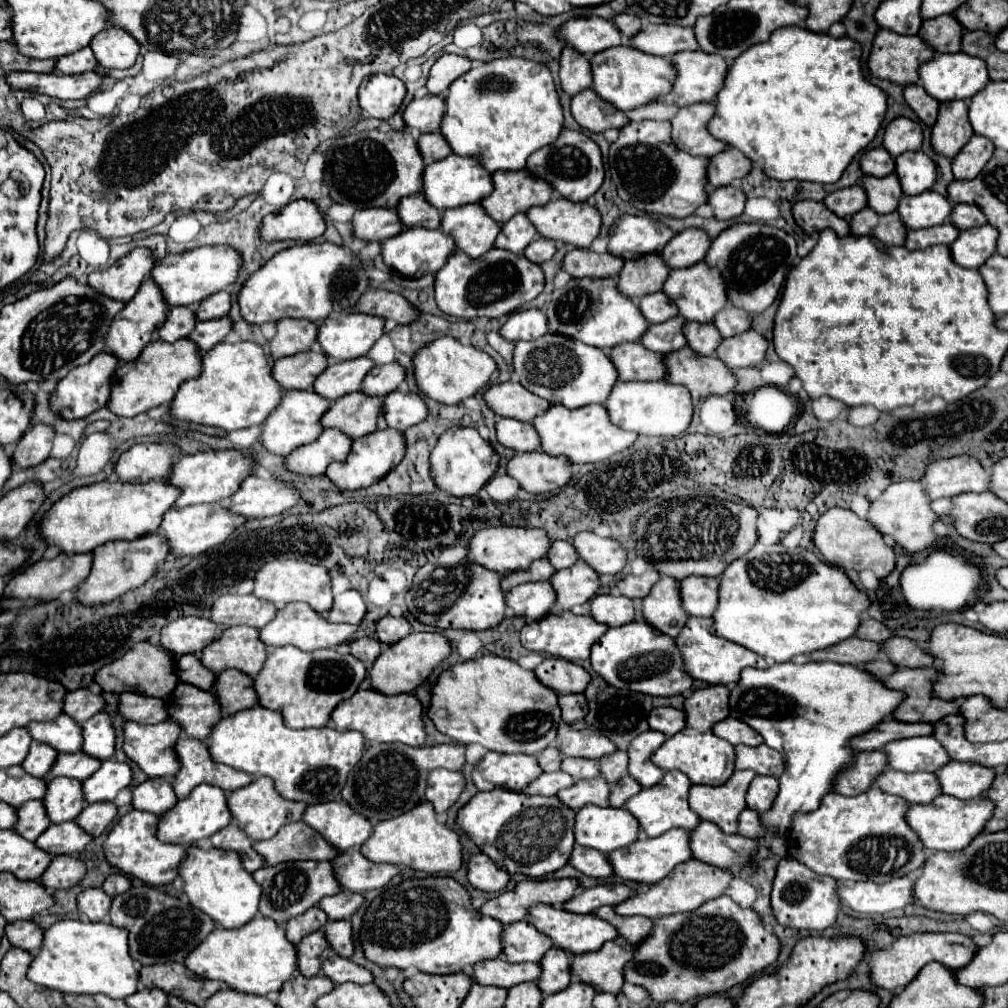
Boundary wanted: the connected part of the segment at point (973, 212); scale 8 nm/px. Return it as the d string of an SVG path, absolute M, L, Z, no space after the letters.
M956 204L954 212L950 216L950 222L954 226L958 226L960 230L968 230L972 226L984 226L988 220L982 214L982 210L978 206L970 206L970 204Z

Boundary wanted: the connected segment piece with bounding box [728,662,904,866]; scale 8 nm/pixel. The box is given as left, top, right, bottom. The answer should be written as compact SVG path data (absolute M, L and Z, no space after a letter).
M782 662L764 670L742 670L740 680L730 692L730 716L754 728L770 748L782 754L786 762L774 806L766 814L760 814L762 828L774 830L758 838L758 846L748 858L750 866L758 866L764 858L762 848L766 838L786 838L794 814L814 812L822 796L832 792L836 774L850 766L854 758L850 738L872 730L894 712L902 698L902 692L888 690L868 672L836 662Z

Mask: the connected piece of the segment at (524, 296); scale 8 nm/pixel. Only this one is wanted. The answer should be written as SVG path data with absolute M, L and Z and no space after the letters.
M492 248L482 258L470 258L456 250L444 268L436 272L436 302L442 312L456 318L500 318L532 302L544 290L544 272L524 254Z

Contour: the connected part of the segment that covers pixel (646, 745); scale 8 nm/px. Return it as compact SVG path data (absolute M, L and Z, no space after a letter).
M648 730L638 738L634 738L634 742L630 742L628 746L628 774L644 788L650 788L662 780L662 770L658 770L650 762L650 754L658 746L662 746L664 740L666 736L662 732Z

